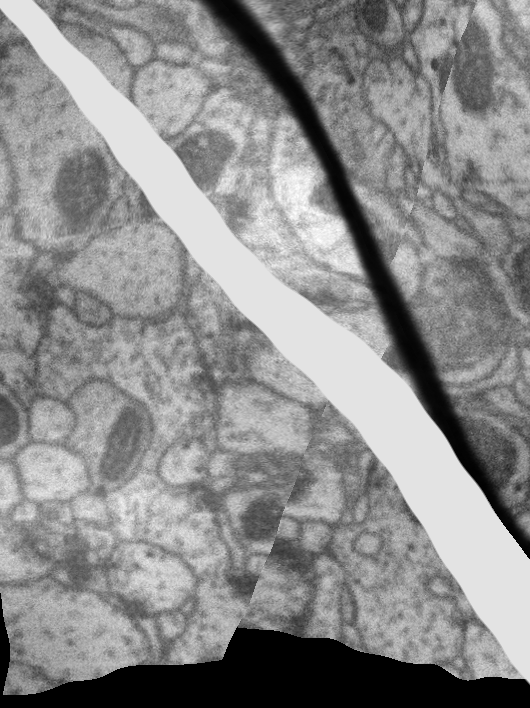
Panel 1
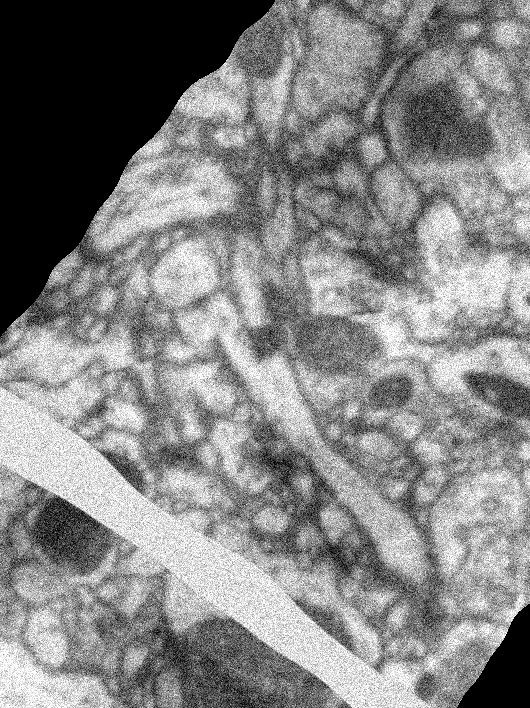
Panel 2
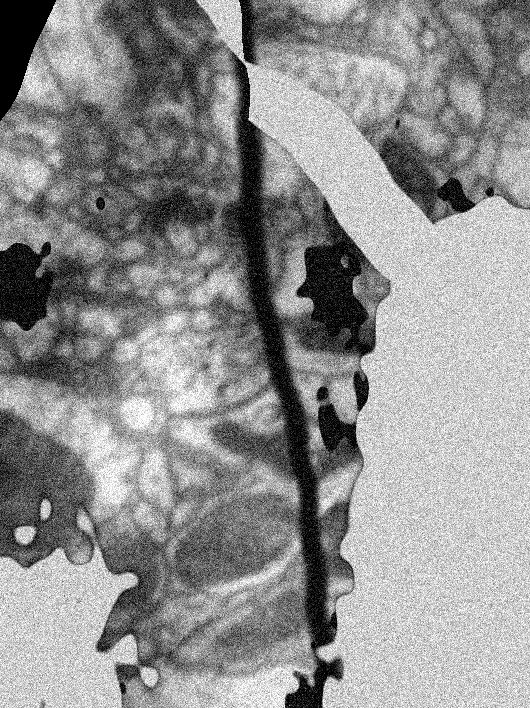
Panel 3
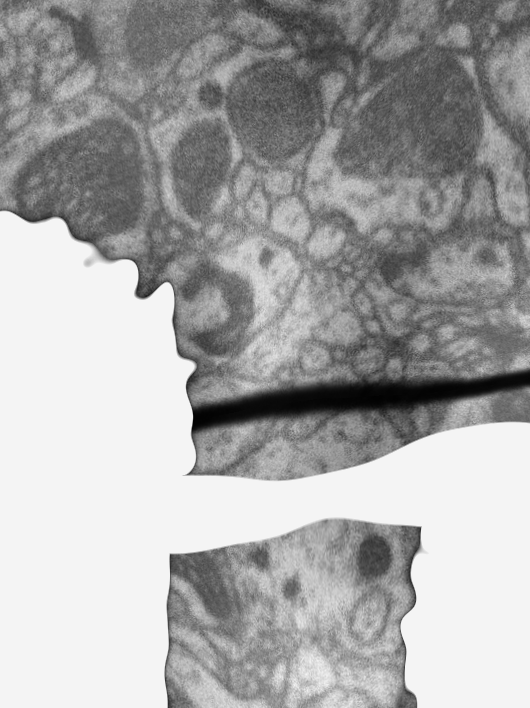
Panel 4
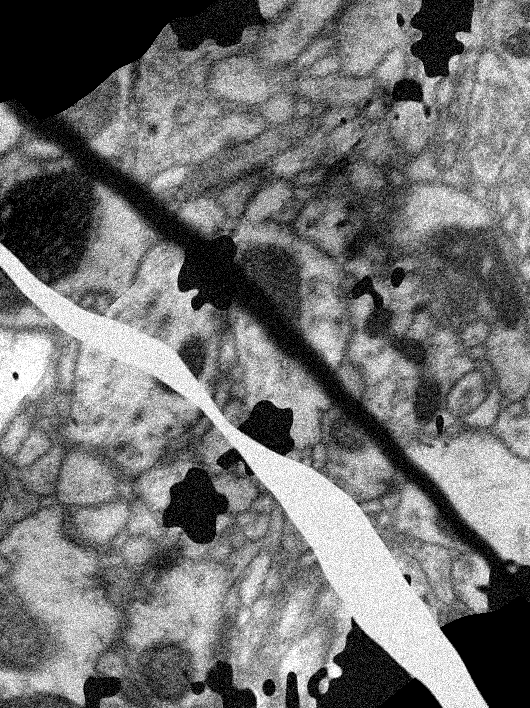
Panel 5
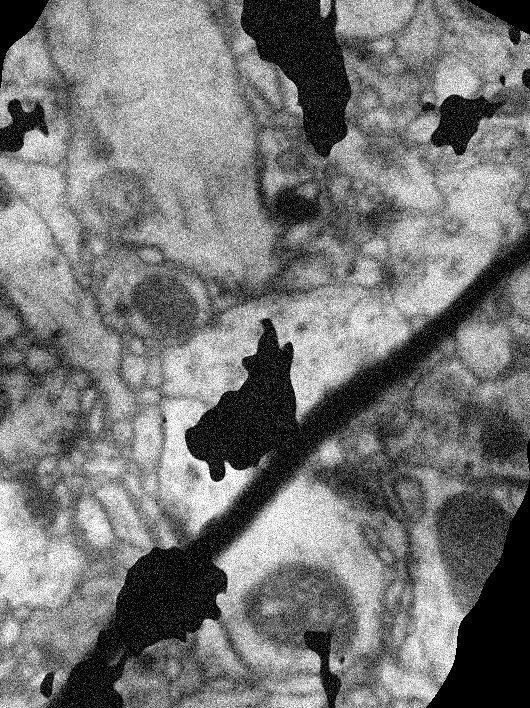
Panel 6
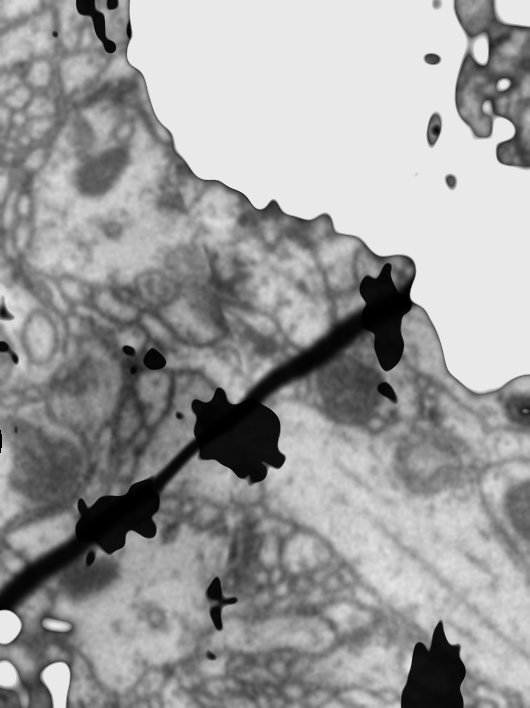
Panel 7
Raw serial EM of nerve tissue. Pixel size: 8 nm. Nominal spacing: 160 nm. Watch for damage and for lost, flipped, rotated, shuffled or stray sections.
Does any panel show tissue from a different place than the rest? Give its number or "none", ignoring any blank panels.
1

